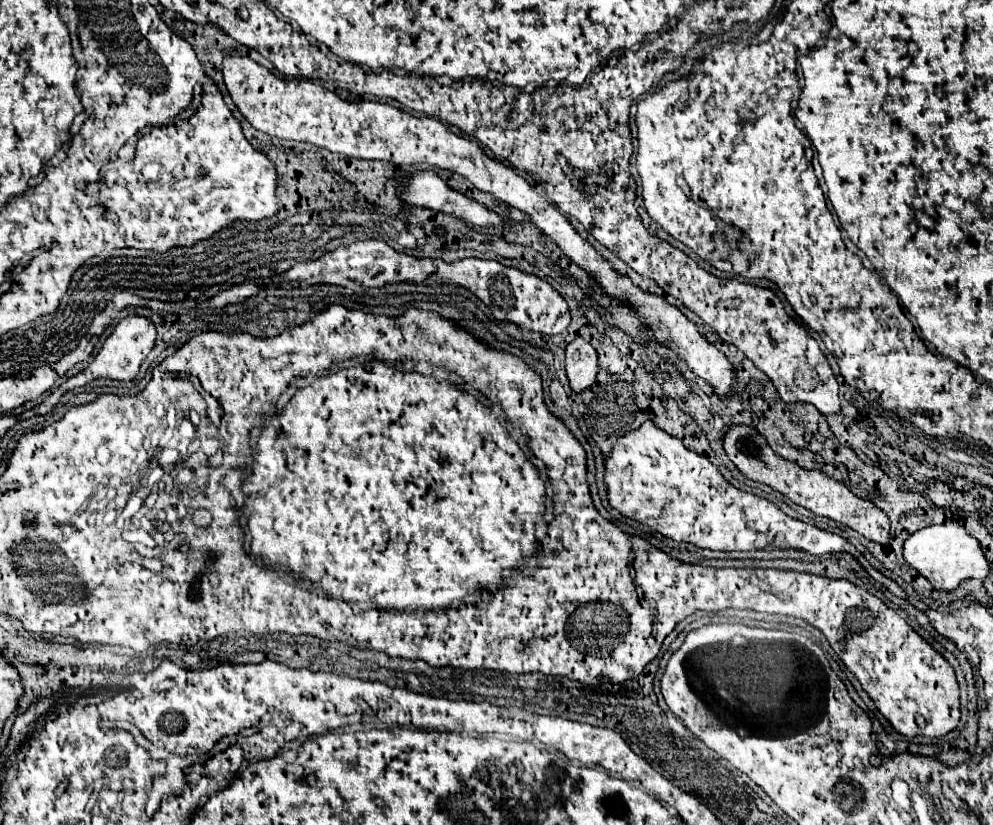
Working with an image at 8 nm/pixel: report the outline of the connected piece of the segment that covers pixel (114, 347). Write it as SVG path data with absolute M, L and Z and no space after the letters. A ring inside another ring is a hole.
M128 315L124 319L120 319L114 327L114 331L108 335L108 339L104 341L104 345L100 347L100 351L96 353L94 361L84 369L80 371L78 375L74 375L72 379L66 379L56 391L54 395L48 397L46 405L42 405L42 413L46 413L58 399L64 391L70 391L74 387L82 387L86 383L90 383L92 379L96 377L110 377L110 379L120 379L120 381L128 381L128 379L134 379L138 369L140 369L140 363L146 359L146 355L154 349L154 343L156 343L156 327L150 319L142 317L142 315Z

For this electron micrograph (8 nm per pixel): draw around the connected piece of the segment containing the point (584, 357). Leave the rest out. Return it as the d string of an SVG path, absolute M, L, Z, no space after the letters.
M574 339L566 347L566 375L574 391L588 389L598 375L598 351L584 339Z

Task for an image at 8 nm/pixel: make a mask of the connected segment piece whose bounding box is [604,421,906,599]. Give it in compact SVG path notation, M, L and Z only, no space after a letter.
M644 421L638 429L616 441L606 459L604 483L614 509L630 519L650 525L654 531L674 541L688 541L696 547L720 551L770 551L788 547L804 549L812 555L848 551L876 581L886 585L894 595L906 599L906 591L896 581L874 569L842 535L792 519L768 499L736 489L704 455L690 451L678 437L658 429L652 421Z

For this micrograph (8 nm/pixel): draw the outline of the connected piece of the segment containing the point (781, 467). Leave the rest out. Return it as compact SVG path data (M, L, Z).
M732 425L728 429L728 433L726 433L726 439L724 439L724 451L730 457L730 461L746 477L774 487L776 491L780 491L782 495L790 497L794 503L810 509L816 515L824 515L824 517L830 517L834 521L844 523L846 527L858 531L860 535L864 535L870 541L876 541L876 543L882 543L882 545L888 543L888 537L890 537L890 519L888 519L888 515L882 509L878 509L868 499L860 499L844 483L836 481L834 477L828 477L826 473L822 473L818 469L810 469L810 471L802 469L794 461L788 461L788 459L776 455L772 451L772 447L768 445L766 437L760 435L756 427L750 427L750 425Z

